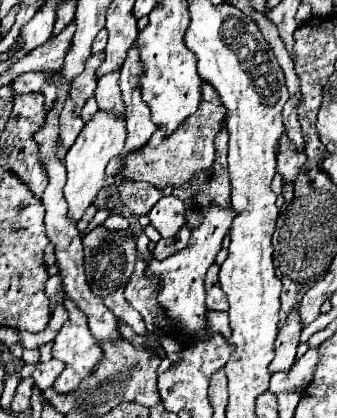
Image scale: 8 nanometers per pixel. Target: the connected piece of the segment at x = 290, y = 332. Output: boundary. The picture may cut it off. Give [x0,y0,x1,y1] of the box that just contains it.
[270,307,302,373]

